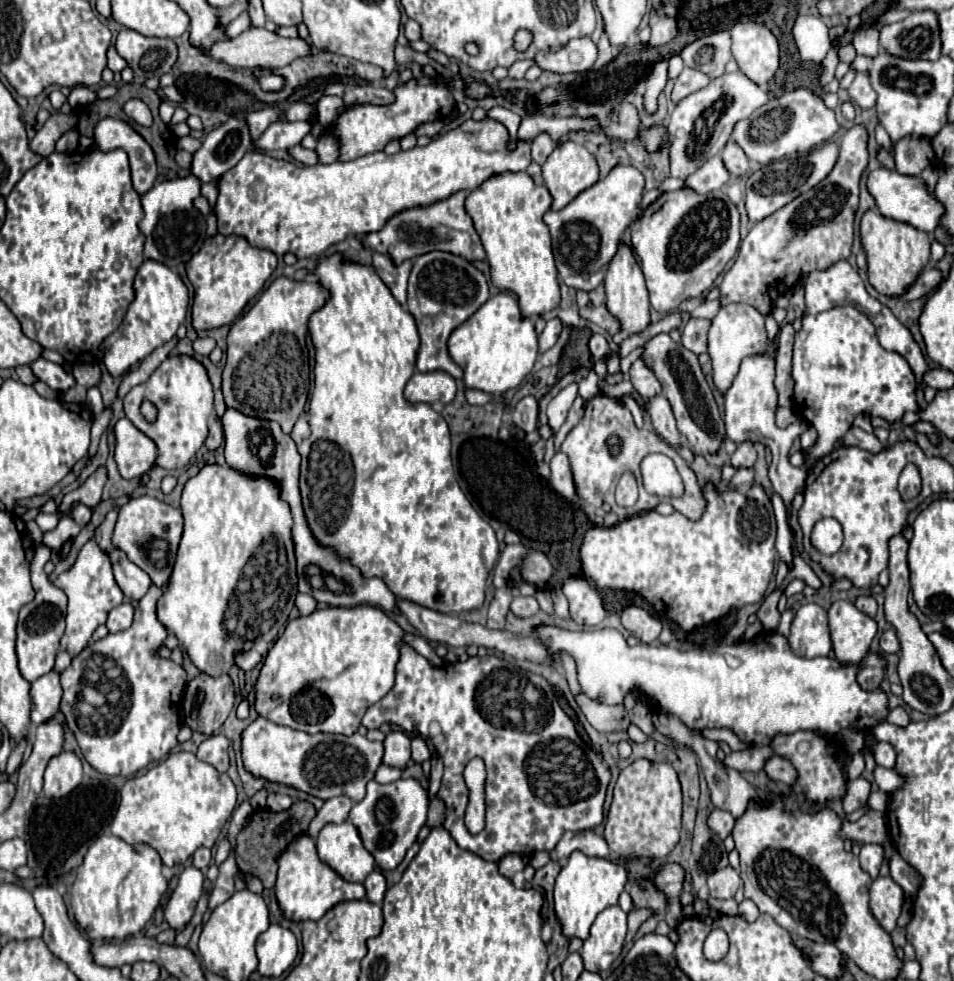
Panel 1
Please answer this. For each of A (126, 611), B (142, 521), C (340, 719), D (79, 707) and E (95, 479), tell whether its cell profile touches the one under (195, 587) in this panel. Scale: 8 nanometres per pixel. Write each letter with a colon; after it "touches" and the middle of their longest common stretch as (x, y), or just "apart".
A: apart
B: touches (178, 547)
C: touches (279, 633)
D: touches (158, 616)
E: apart

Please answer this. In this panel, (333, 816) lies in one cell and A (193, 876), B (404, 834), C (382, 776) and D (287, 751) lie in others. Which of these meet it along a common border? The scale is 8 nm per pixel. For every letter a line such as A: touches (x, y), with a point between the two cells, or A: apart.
A: apart
B: touches (349, 811)
C: apart
D: touches (341, 795)

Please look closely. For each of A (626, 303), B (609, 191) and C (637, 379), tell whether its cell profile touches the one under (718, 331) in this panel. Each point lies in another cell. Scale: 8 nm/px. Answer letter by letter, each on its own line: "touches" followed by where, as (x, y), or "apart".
A: apart
B: apart
C: apart

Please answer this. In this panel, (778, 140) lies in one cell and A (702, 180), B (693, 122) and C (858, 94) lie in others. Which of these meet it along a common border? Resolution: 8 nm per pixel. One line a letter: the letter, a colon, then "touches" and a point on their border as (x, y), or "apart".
A: apart
B: touches (749, 117)
C: apart

